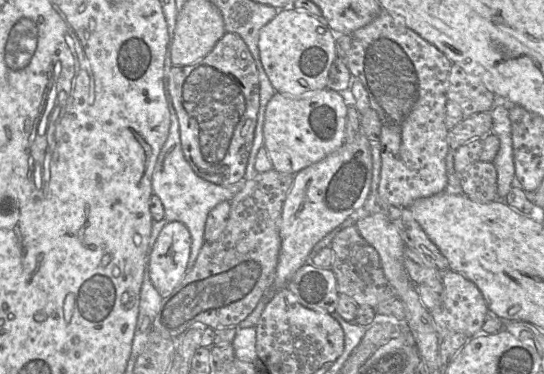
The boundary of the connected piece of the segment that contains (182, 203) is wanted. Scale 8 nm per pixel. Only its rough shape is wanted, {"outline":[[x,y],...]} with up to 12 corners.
{"outline":[[169,101],[169,133],[152,190],[167,223],[189,230],[193,267],[209,212],[230,202],[244,181],[219,186],[184,157]]}

